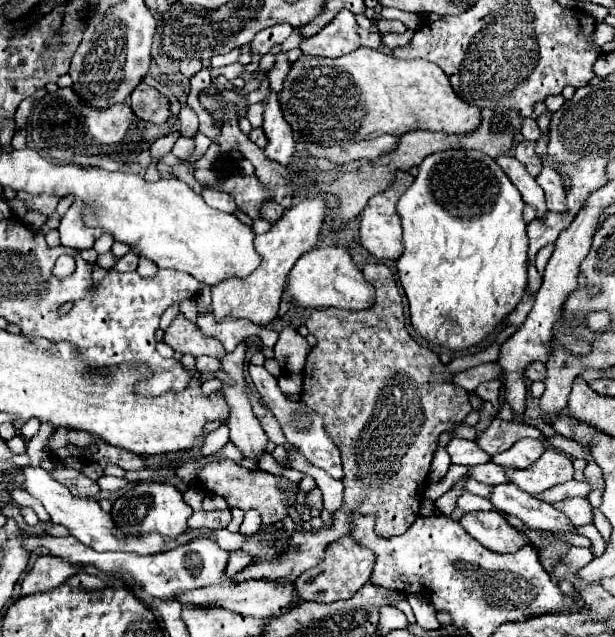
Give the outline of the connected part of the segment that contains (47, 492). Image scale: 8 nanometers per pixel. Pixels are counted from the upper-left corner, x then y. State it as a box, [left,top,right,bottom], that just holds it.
[18,466,204,554]

